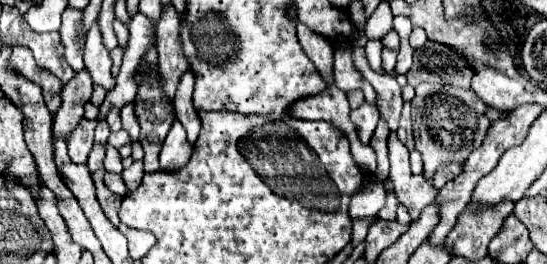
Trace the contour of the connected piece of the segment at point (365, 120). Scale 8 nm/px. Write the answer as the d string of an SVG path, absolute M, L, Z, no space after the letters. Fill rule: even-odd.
M365 102L359 110L351 110L349 116L351 116L351 122L357 128L359 140L363 144L369 144L371 134L373 134L375 126L377 126L377 120L379 120L379 110L375 106L371 106L371 104Z

